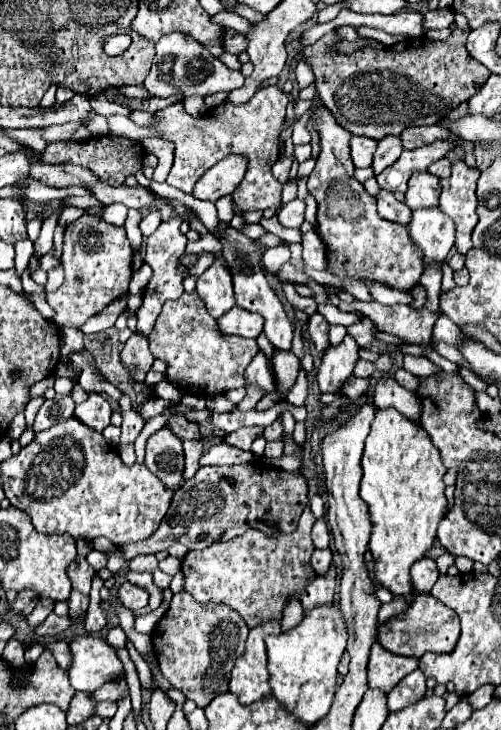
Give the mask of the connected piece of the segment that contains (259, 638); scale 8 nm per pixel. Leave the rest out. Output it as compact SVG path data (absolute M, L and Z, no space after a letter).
M271 622L265 626L261 624L249 632L245 652L237 658L231 670L229 690L239 696L241 704L251 704L271 694L267 654L265 654L265 642L263 642L269 630L279 630L279 624L277 622Z

